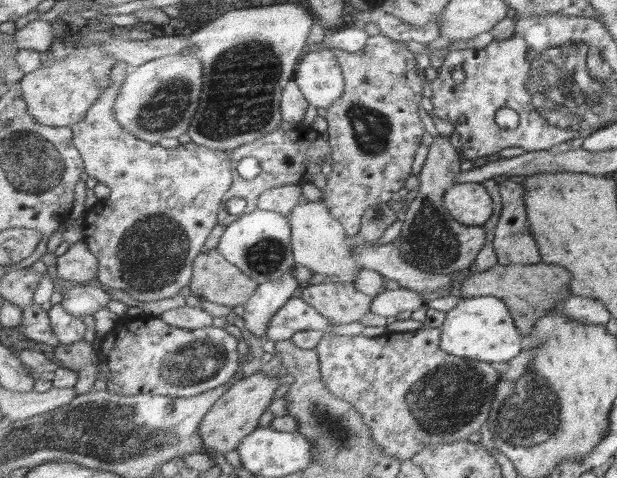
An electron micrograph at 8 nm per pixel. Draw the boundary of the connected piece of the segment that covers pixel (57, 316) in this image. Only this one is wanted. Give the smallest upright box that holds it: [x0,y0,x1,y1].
[48,303,87,345]

